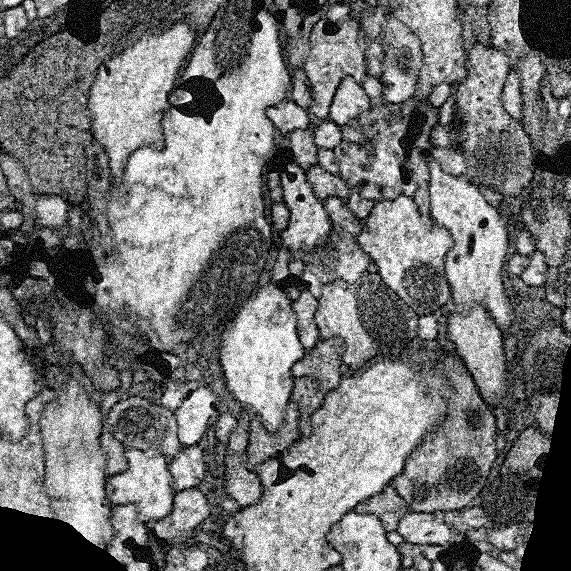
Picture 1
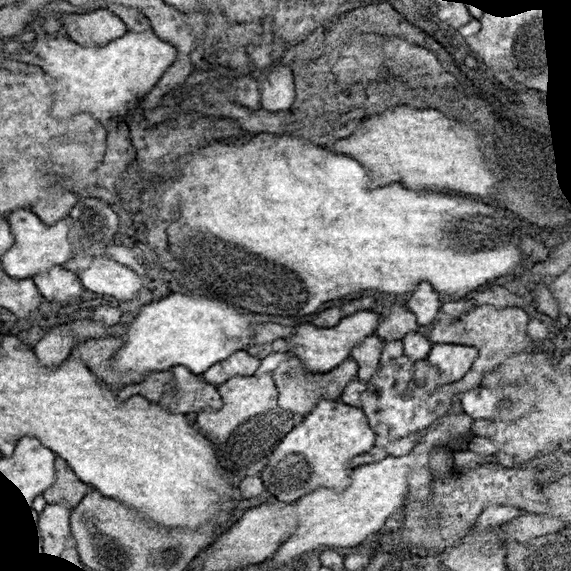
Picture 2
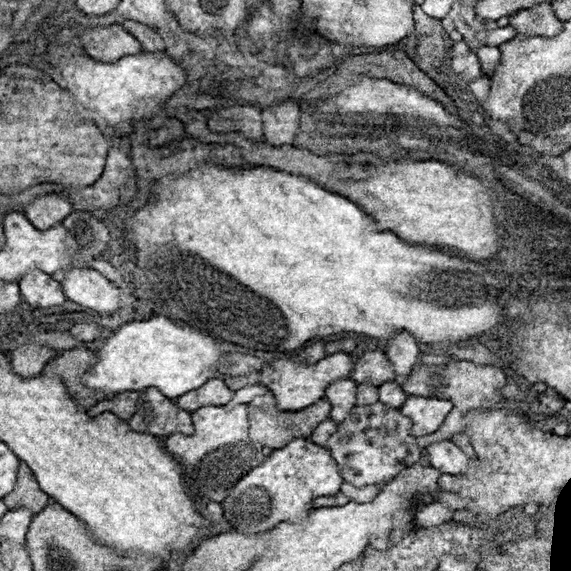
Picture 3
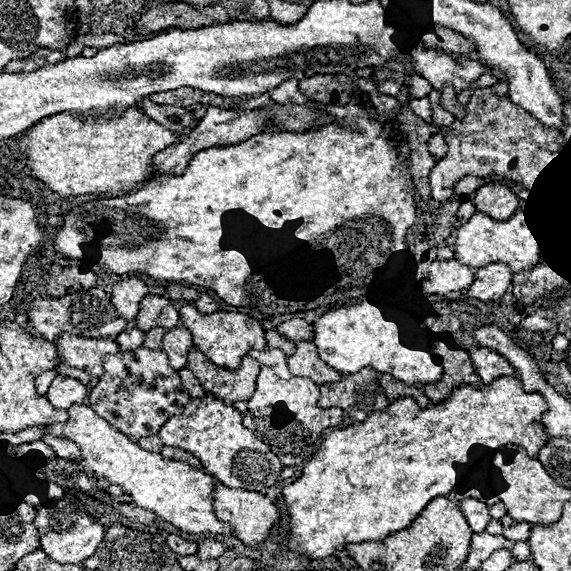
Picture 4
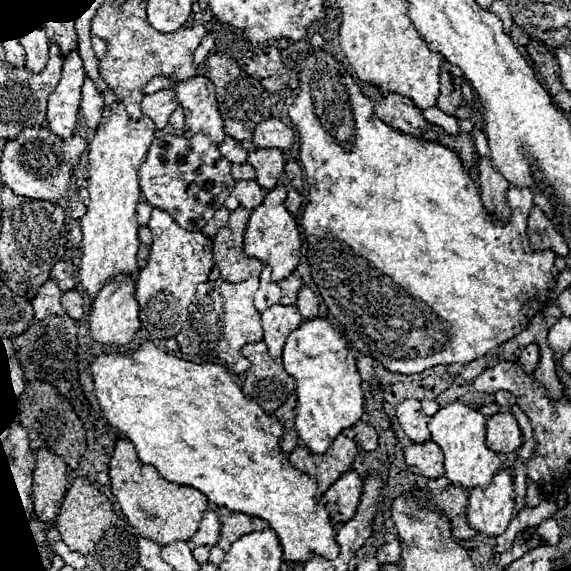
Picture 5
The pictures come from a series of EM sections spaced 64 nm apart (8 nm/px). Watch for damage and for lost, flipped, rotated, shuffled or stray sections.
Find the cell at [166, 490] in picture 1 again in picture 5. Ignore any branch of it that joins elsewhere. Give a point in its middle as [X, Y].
[458, 429]

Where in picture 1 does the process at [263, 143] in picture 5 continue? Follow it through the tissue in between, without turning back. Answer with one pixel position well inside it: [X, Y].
[290, 117]

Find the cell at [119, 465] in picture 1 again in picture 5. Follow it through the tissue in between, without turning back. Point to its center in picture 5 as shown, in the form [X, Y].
[502, 435]

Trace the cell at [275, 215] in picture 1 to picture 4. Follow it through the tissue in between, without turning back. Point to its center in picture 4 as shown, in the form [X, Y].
[206, 305]

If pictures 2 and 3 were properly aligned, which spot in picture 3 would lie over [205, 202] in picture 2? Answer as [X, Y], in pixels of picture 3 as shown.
[198, 228]

